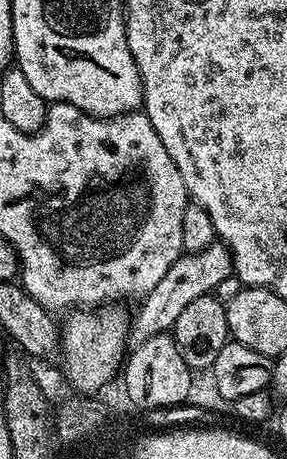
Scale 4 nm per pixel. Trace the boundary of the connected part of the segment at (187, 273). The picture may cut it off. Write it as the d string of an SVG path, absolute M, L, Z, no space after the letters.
M215 243L197 253L185 252L174 263L174 267L162 275L162 280L154 287L154 291L150 291L139 302L140 310L134 313L130 321L131 344L141 345L154 335L172 330L174 323L178 323L178 315L182 315L182 310L189 303L194 303L194 299L199 297L215 294L216 288L232 276L232 256L226 246Z

